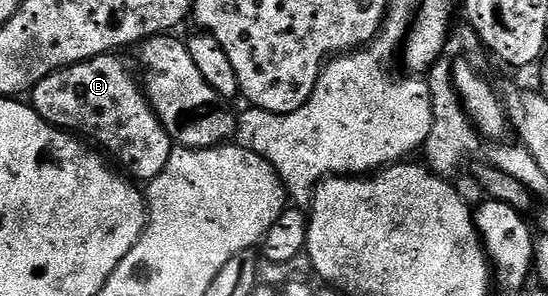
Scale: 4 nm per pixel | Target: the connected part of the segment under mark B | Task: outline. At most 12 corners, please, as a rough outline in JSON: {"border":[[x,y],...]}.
{"border":[[94,57],[53,71],[29,104],[116,157],[136,182],[173,142],[136,70]]}

